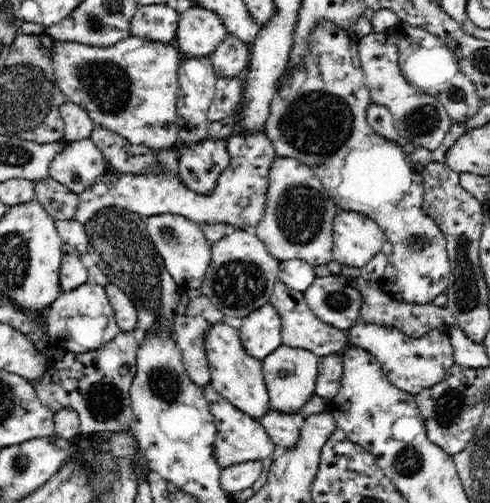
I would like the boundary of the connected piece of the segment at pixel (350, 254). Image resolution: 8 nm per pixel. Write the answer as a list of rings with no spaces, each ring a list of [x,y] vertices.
[[[338,209],[333,227],[332,257],[342,265],[361,268],[387,241],[384,230],[368,216]]]

